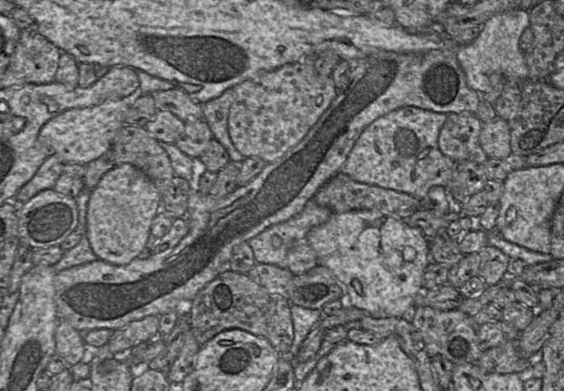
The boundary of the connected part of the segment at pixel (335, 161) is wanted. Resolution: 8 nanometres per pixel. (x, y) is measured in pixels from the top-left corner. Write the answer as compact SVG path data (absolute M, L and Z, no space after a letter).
M445 36L440 49L425 53L378 51L352 62L349 85L338 92L337 97L300 143L287 151L278 161L267 164L262 172L246 185L237 187L224 198L215 199L200 192L201 170L206 170L201 167L199 160L196 160L197 168L189 181L190 196L186 216L181 217L186 218L189 223L188 234L172 251L156 255L145 253L127 265L113 265L98 259L57 272L54 286L58 320L67 320L73 328L83 334L93 329L118 330L146 316L161 316L173 310L182 310L220 273L229 270L228 265L235 246L249 241L272 225L298 215L318 190L340 172L361 133L376 119L406 106L445 114L475 114L482 95L467 85L465 73L456 56L458 46L460 45L454 40Z

